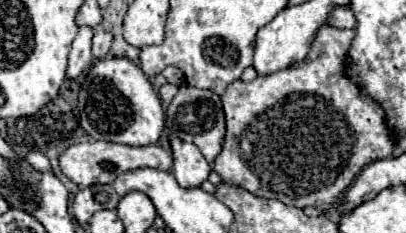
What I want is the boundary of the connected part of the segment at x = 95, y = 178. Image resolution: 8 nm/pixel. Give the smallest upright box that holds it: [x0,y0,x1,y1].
[60,142,172,186]

